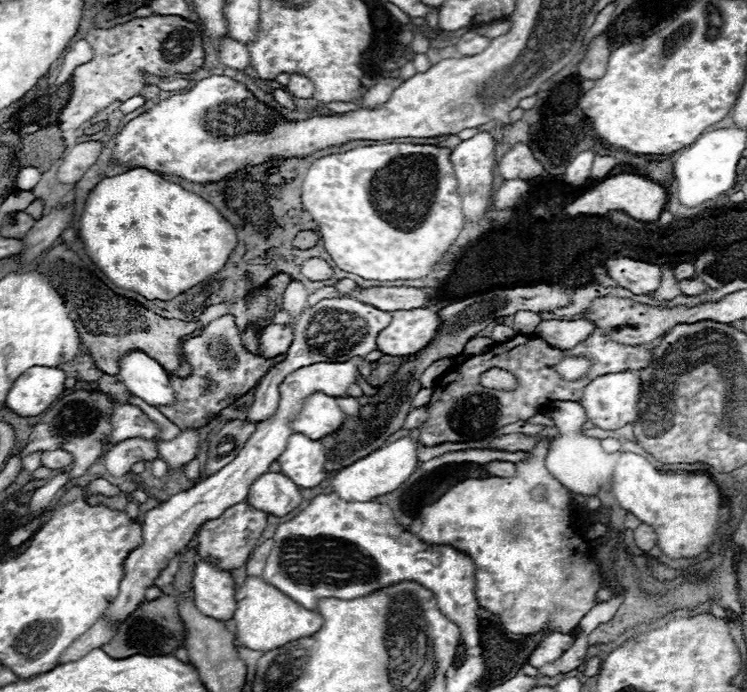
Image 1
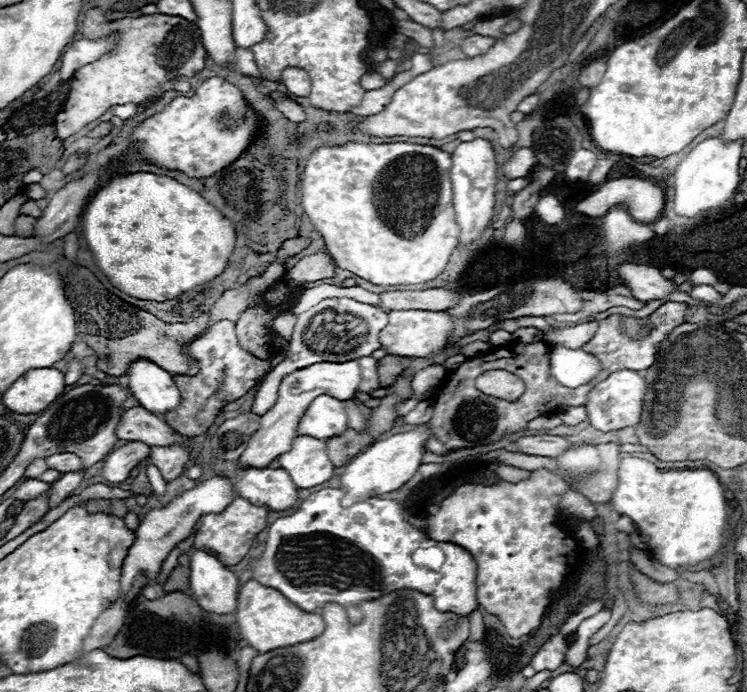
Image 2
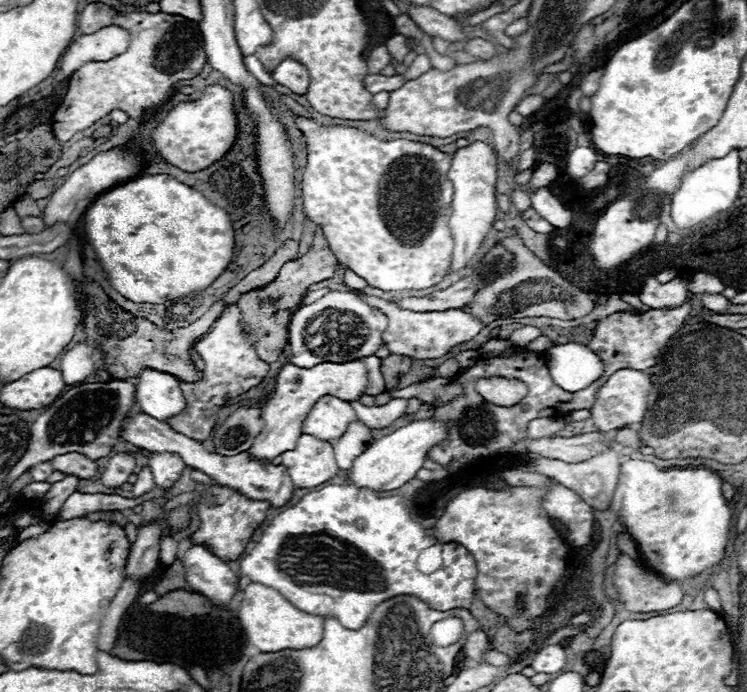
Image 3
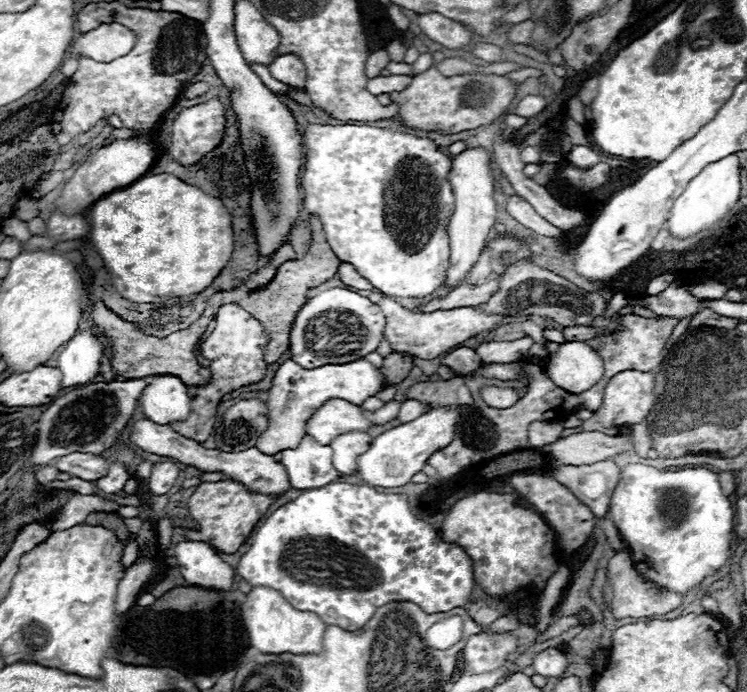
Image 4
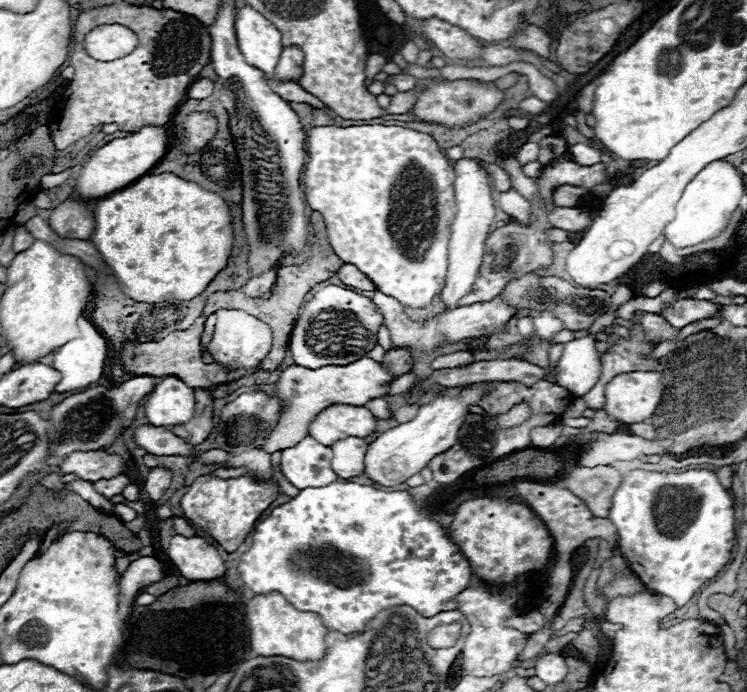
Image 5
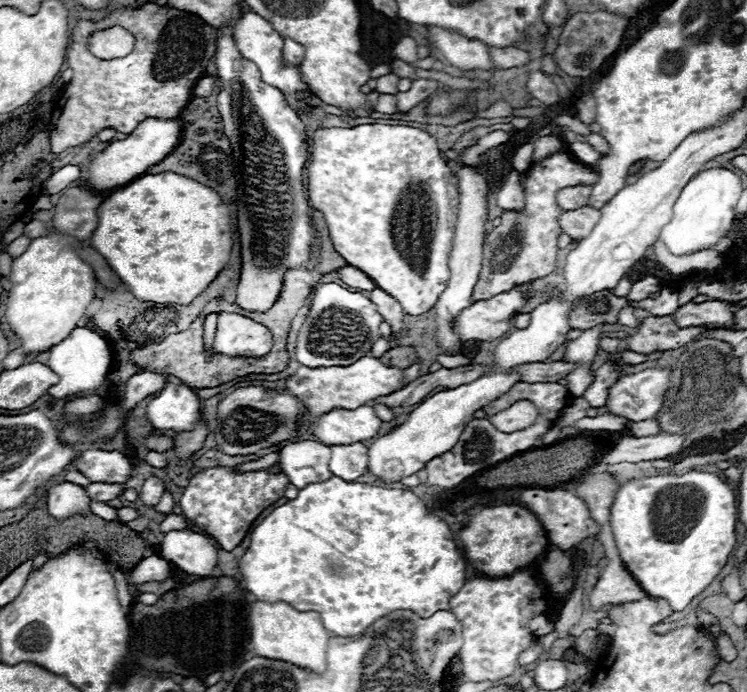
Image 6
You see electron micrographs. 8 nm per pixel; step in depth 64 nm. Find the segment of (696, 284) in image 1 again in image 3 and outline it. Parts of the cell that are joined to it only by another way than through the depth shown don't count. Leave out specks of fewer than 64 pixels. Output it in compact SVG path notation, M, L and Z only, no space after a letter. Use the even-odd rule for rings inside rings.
M708 292L700 294L700 302L704 308L710 308L714 312L724 312L730 306L728 298L724 298L722 294L708 294Z

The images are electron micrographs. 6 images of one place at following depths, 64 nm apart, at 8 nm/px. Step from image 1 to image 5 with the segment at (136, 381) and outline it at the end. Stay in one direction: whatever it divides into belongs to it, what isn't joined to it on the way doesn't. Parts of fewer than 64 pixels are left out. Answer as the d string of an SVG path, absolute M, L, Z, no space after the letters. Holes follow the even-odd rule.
M176 376L160 378L144 400L144 412L154 426L186 424L194 412L194 390Z

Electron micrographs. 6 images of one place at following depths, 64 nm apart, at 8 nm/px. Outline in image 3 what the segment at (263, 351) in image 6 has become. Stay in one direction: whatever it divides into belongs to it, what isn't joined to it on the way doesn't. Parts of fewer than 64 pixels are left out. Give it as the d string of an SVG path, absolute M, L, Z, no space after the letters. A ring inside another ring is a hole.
M237 304L227 306L220 319L216 320L208 334L204 334L196 344L194 350L202 356L206 368L202 370L202 378L196 382L180 380L182 394L186 398L186 408L178 414L168 418L168 424L194 440L206 440L216 424L218 410L230 400L240 396L242 392L250 390L252 386L260 384L268 374L268 362L260 360L254 350L254 338L246 334L240 325L241 310Z

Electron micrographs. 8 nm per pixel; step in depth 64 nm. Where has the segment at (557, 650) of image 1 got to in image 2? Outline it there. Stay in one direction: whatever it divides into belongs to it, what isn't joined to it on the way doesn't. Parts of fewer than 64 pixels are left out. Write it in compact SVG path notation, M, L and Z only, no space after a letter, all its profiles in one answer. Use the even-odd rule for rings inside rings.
M558 632L550 640L542 644L542 648L534 654L530 660L530 666L540 672L540 670L556 670L558 666L564 664L564 654L568 650L568 636Z

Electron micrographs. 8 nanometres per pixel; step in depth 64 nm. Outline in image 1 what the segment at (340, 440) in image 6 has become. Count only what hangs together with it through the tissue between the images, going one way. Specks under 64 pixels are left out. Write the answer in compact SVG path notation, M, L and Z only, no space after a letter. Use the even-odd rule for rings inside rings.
M314 392L304 400L298 416L290 422L290 426L294 432L302 432L312 440L320 440L328 432L336 432L342 422L344 412L338 408L336 400L324 392Z

